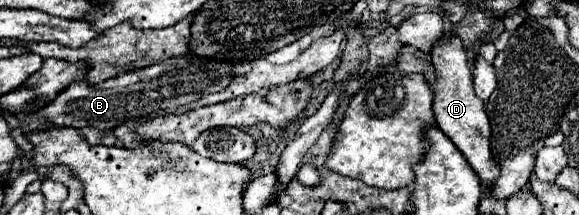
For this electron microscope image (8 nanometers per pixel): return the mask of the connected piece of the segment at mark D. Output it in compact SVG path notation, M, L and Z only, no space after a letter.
M442 37L436 47L432 47L432 65L436 69L436 83L434 83L434 117L440 129L452 139L452 143L462 151L466 161L474 167L484 189L490 189L492 183L500 175L500 167L492 157L490 151L490 119L484 111L484 103L476 99L472 87L472 73L468 65L466 51L460 39L446 39Z

